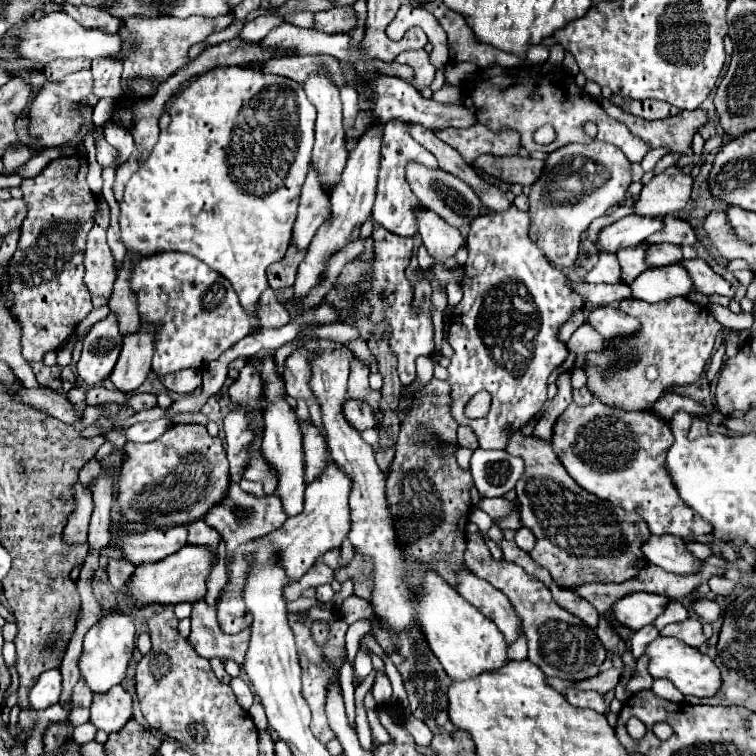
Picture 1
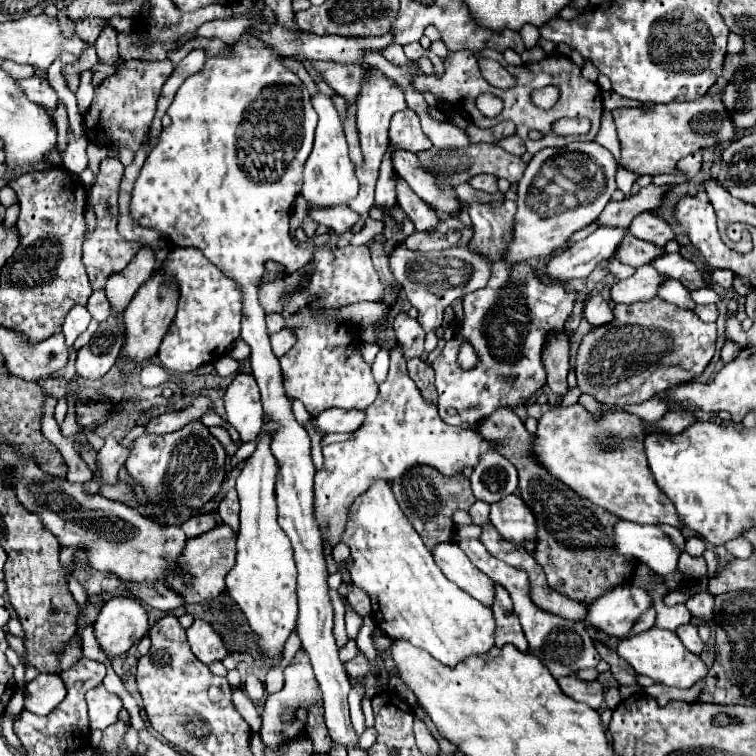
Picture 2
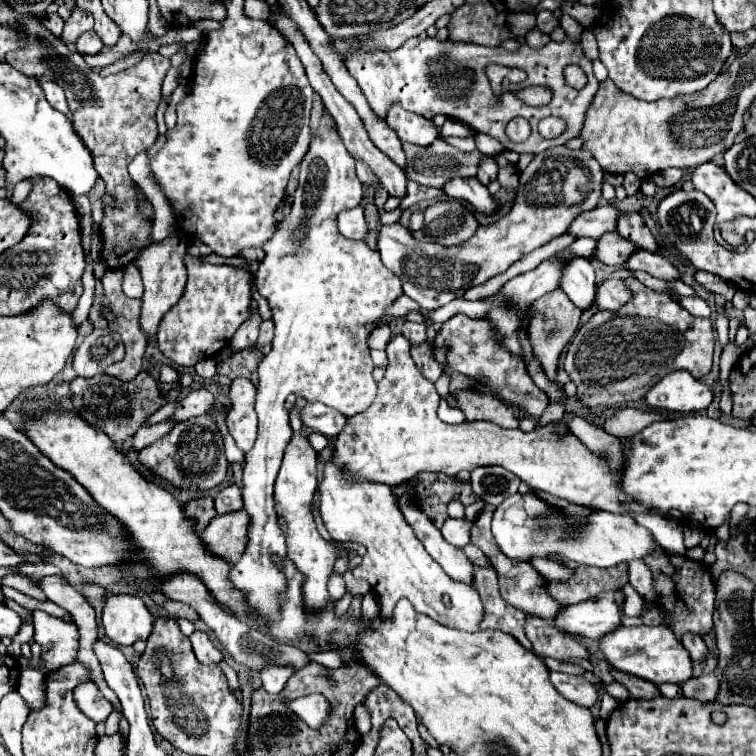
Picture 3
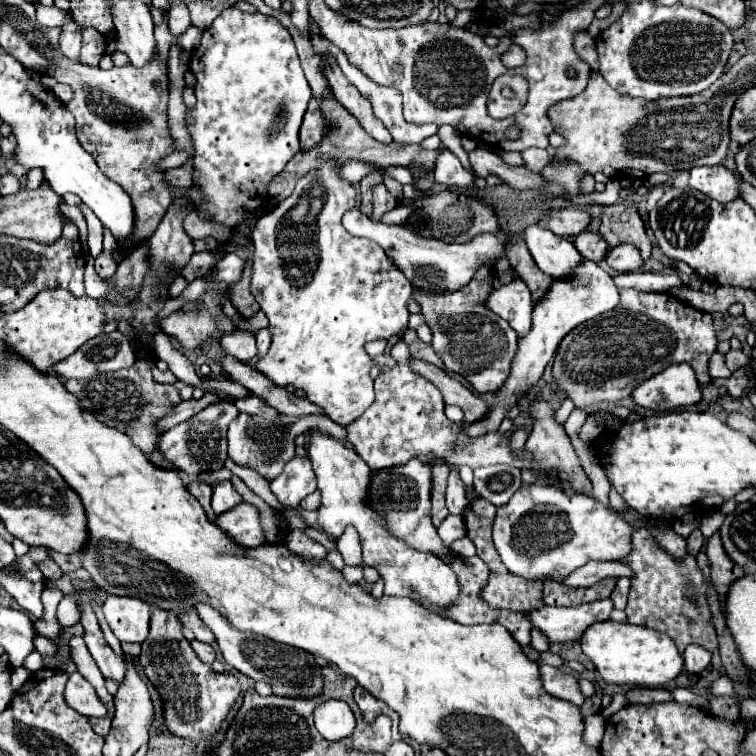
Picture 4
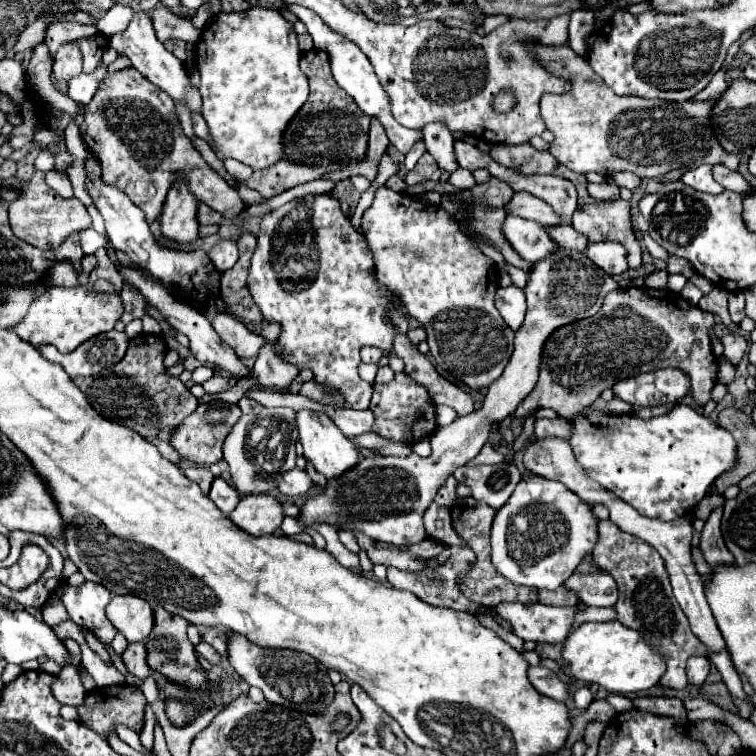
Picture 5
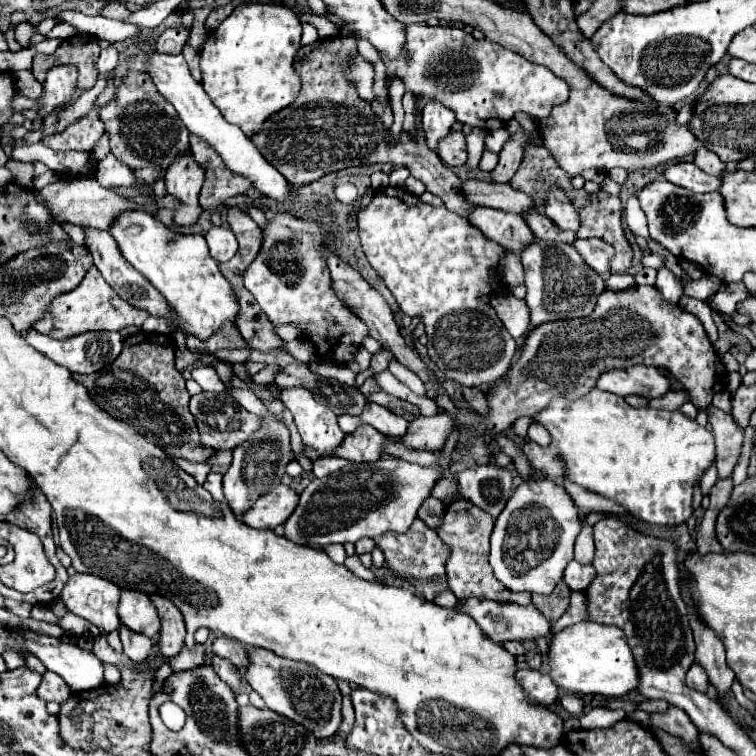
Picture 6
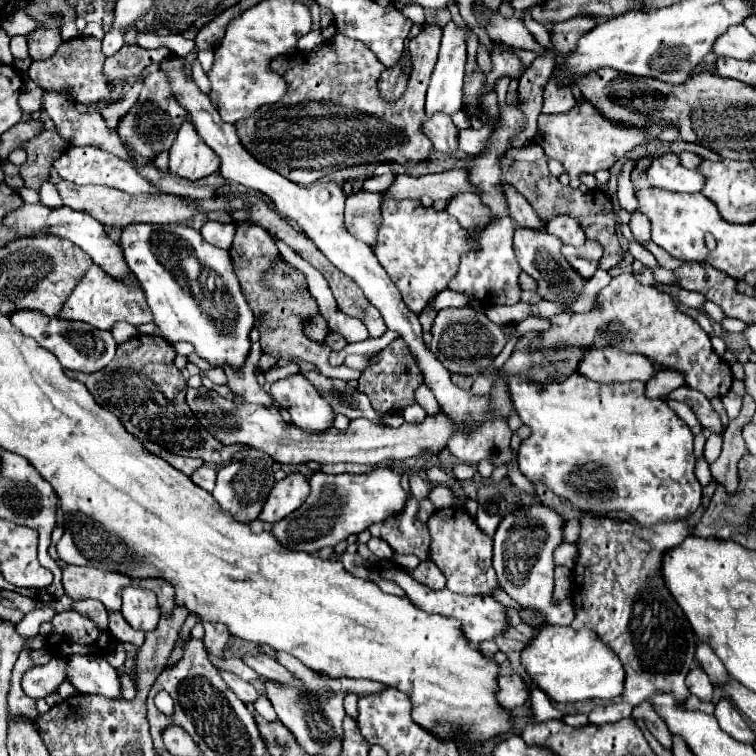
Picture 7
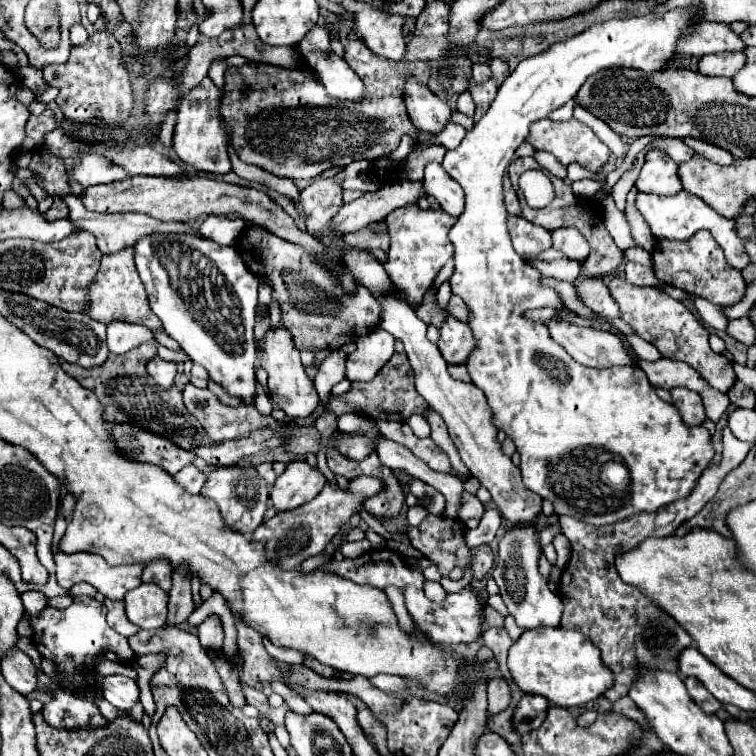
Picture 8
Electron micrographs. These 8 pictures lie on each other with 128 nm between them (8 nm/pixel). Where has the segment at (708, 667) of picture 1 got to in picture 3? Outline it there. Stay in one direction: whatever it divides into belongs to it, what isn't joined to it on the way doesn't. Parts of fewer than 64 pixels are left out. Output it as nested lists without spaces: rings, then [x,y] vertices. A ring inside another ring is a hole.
[[[664,624],[662,626],[634,626],[634,628],[620,626],[618,630],[600,638],[600,650],[604,652],[612,668],[634,674],[652,684],[662,684],[662,682],[682,684],[692,678],[692,660],[688,656],[688,650],[674,636],[674,632]]]

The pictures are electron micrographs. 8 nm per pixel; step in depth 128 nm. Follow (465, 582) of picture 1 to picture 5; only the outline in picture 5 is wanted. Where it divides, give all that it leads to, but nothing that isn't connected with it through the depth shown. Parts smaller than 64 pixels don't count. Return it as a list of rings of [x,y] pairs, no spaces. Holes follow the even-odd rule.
[[[562,248],[540,264],[534,264],[524,290],[528,298],[526,320],[516,332],[512,358],[508,360],[504,374],[488,388],[482,408],[438,428],[434,432],[434,452],[430,458],[420,458],[414,452],[404,458],[364,458],[342,478],[330,480],[322,494],[306,500],[300,524],[308,526],[312,522],[326,522],[340,528],[356,528],[378,542],[388,542],[394,546],[408,546],[426,540],[428,534],[424,530],[422,516],[434,500],[438,488],[458,466],[468,464],[482,450],[492,426],[512,416],[518,404],[534,390],[542,364],[542,348],[548,334],[564,324],[572,324],[574,320],[592,318],[602,308],[604,296],[616,288],[618,282],[614,276],[592,264],[584,252]]]

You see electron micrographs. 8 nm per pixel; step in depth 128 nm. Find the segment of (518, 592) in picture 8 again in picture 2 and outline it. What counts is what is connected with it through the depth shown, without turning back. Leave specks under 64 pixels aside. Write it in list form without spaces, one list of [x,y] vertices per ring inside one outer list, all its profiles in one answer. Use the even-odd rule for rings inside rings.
[[[516,494],[492,504],[490,520],[496,530],[510,542],[522,546],[526,540],[536,542],[536,520],[524,500]],[[620,520],[614,526],[614,550],[638,558],[660,576],[674,572],[682,554],[672,538],[658,526],[644,526],[628,520]]]

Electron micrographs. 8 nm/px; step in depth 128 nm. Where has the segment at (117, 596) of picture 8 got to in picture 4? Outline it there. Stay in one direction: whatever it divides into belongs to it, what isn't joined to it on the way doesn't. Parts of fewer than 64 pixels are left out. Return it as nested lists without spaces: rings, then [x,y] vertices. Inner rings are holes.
[[[82,594],[80,598],[82,598],[82,620],[80,620],[80,624],[84,626],[84,640],[86,640],[88,652],[96,660],[104,678],[114,680],[116,684],[122,684],[124,676],[126,676],[126,658],[114,654],[114,650],[104,640],[104,634],[98,626],[98,620],[94,616],[94,610],[92,610],[88,596]]]

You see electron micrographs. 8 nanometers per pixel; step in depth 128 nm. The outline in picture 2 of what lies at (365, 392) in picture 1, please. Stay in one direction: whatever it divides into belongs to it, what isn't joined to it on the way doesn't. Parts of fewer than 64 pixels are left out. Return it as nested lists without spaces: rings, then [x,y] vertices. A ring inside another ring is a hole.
[[[394,346],[392,352],[390,352],[390,372],[388,372],[388,378],[386,378],[386,382],[380,384],[378,398],[366,408],[366,420],[356,430],[356,438],[350,440],[350,442],[342,442],[342,444],[322,446],[324,466],[314,476],[314,516],[316,516],[318,528],[322,532],[322,540],[328,540],[330,546],[336,546],[340,542],[340,536],[344,534],[346,520],[348,520],[348,508],[352,506],[352,502],[362,492],[368,490],[368,486],[374,480],[382,478],[386,482],[392,482],[392,480],[400,478],[408,468],[412,468],[416,464],[434,466],[436,470],[440,470],[446,476],[460,474],[462,468],[476,466],[478,460],[480,460],[480,454],[484,454],[488,450],[496,450],[496,448],[488,440],[484,440],[480,432],[476,432],[472,428],[450,426],[450,424],[440,420],[438,408],[422,398],[422,394],[416,388],[414,380],[408,376],[406,362],[404,362],[404,356],[402,356],[400,348]]]

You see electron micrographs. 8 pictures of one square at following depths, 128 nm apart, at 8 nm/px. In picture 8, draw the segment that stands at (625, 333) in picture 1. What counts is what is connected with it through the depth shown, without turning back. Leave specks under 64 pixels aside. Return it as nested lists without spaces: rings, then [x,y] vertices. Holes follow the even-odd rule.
[[[436,162],[428,164],[424,170],[424,186],[426,186],[426,194],[434,196],[442,210],[446,210],[450,216],[460,216],[460,212],[464,212],[464,190],[460,188],[460,184],[450,178],[444,168]]]

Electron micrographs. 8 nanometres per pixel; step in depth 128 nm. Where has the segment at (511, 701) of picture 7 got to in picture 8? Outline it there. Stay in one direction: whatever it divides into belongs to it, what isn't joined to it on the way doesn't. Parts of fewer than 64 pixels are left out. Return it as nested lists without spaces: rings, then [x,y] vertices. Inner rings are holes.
[[[496,676],[488,682],[488,712],[490,714],[498,714],[506,710],[510,704],[510,698],[512,698],[512,690],[506,678]]]

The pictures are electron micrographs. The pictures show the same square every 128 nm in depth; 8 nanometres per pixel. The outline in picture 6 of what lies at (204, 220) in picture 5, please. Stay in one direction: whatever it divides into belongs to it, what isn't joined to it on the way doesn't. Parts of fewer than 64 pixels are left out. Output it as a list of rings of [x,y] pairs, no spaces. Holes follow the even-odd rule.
[[[212,152],[212,164],[204,166],[204,170],[206,178],[200,192],[200,204],[206,212],[214,212],[226,198],[244,194],[248,188],[252,188],[252,184],[248,184],[248,180],[244,180],[242,176],[228,172],[216,152]]]

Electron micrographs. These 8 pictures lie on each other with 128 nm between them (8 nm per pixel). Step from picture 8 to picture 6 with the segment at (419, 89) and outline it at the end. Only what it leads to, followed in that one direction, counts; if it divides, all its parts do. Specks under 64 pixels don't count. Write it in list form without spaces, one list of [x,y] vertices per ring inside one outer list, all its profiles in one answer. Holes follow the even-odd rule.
[[[450,132],[440,142],[440,158],[446,166],[464,166],[468,152],[466,152],[466,138],[462,132]]]

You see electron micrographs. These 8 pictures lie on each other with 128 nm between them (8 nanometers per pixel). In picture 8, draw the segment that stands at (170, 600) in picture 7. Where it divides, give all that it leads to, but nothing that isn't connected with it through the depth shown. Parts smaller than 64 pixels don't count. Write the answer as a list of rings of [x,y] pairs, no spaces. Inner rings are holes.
[[[156,560],[144,566],[142,572],[142,582],[150,582],[150,584],[158,584],[164,592],[170,592],[172,588],[172,568],[168,566],[166,560]]]

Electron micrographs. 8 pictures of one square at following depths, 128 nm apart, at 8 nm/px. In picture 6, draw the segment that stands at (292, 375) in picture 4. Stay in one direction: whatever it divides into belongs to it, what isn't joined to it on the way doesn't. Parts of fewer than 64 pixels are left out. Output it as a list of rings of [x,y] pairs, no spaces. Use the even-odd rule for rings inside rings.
[[[278,212],[262,236],[262,250],[244,272],[244,286],[256,298],[272,324],[296,324],[310,340],[316,354],[338,366],[354,362],[356,348],[370,336],[368,326],[336,296],[326,266],[328,240],[336,238],[336,228],[324,220],[304,220],[292,212]]]

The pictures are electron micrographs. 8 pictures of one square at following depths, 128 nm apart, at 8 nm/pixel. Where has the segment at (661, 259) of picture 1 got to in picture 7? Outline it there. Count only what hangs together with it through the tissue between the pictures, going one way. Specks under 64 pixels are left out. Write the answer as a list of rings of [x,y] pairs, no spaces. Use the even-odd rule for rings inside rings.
[[[504,184],[506,190],[506,200],[508,200],[508,210],[512,220],[520,226],[520,228],[532,228],[532,230],[546,230],[544,224],[540,224],[540,218],[536,216],[534,208],[528,204],[528,200],[524,196],[518,196],[518,192],[510,186]]]

